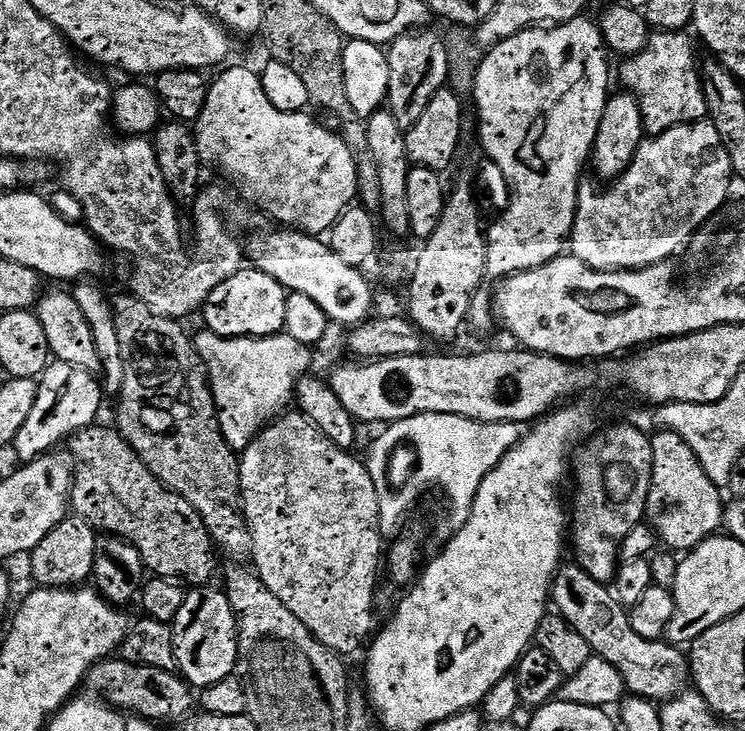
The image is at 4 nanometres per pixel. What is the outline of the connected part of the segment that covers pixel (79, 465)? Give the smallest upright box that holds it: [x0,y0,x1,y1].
[70,427,217,586]

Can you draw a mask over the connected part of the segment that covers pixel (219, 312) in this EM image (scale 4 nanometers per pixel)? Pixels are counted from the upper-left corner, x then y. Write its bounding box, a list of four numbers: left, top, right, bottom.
[202,266,288,336]

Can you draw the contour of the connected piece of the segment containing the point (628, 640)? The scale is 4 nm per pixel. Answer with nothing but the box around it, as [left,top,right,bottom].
[550,562,692,702]

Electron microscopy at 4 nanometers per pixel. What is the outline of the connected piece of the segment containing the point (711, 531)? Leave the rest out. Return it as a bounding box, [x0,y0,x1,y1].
[647,431,725,554]

